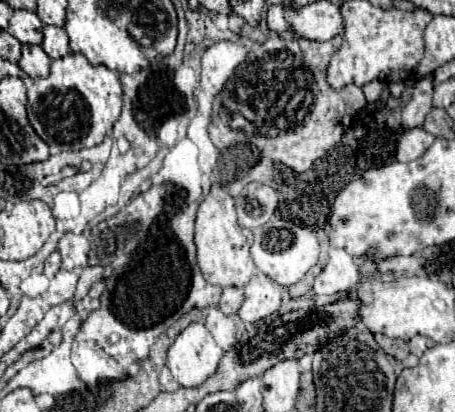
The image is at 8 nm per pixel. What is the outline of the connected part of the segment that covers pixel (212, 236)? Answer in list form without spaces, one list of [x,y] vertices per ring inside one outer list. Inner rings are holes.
[[[211,186],[209,196],[203,198],[197,210],[197,222],[195,222],[195,246],[197,246],[197,262],[199,268],[211,284],[217,286],[245,286],[249,278],[263,274],[253,264],[249,256],[249,248],[253,244],[251,230],[239,226],[237,212],[233,204],[233,196],[223,186]]]

